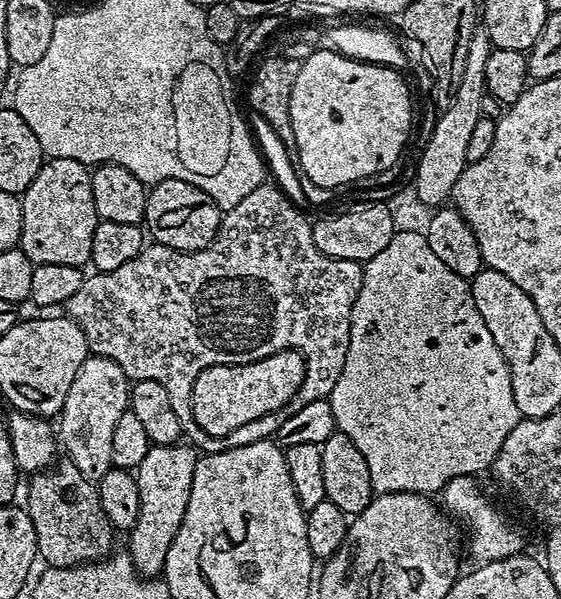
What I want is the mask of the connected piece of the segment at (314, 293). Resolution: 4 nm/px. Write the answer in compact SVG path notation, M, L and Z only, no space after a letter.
M265 182L254 190L250 190L250 194L246 194L246 198L242 198L242 202L238 202L238 206L229 208L223 213L220 229L214 242L210 242L210 246L197 252L179 252L170 246L162 246L155 242L149 243L137 256L130 258L130 262L118 266L118 270L93 271L91 274L85 275L82 286L78 286L74 298L70 298L62 305L63 311L75 320L76 325L82 330L82 334L86 334L88 351L91 355L110 358L110 362L118 362L118 366L122 366L129 381L149 380L150 382L159 382L165 388L166 394L170 394L170 406L174 406L174 414L178 414L181 433L186 437L187 443L201 453L224 452L228 448L246 446L250 439L248 428L240 428L231 436L212 437L210 434L206 434L206 430L202 430L202 426L198 426L198 422L194 422L194 406L190 406L190 398L194 390L194 378L198 378L198 374L202 374L202 370L219 364L254 362L258 358L266 358L270 354L278 354L282 350L293 348L295 352L300 352L304 356L304 365L306 366L304 388L307 391L312 391L311 399L322 400L331 397L334 386L338 382L338 374L342 374L342 366L346 366L346 354L350 346L352 311L354 302L358 298L358 290L362 290L364 264L358 260L330 258L326 254L322 254L312 241L313 221L307 220L302 213L304 212L293 204L282 189L272 182Z

